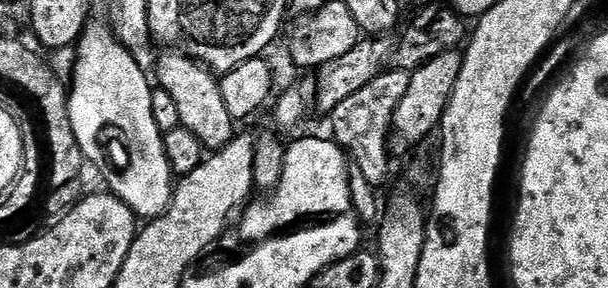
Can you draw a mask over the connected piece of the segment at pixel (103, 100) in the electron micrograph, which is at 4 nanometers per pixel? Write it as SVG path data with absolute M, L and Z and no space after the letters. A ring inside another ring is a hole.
M90 23L75 48L75 67L68 89L71 130L75 130L86 161L92 167L94 164L109 183L106 184L108 191L118 196L138 218L151 221L167 210L173 197L175 177L163 150L163 134L159 126L155 126L155 114L151 114L151 80L149 84L137 61L140 59L117 39L114 29L105 24Z

